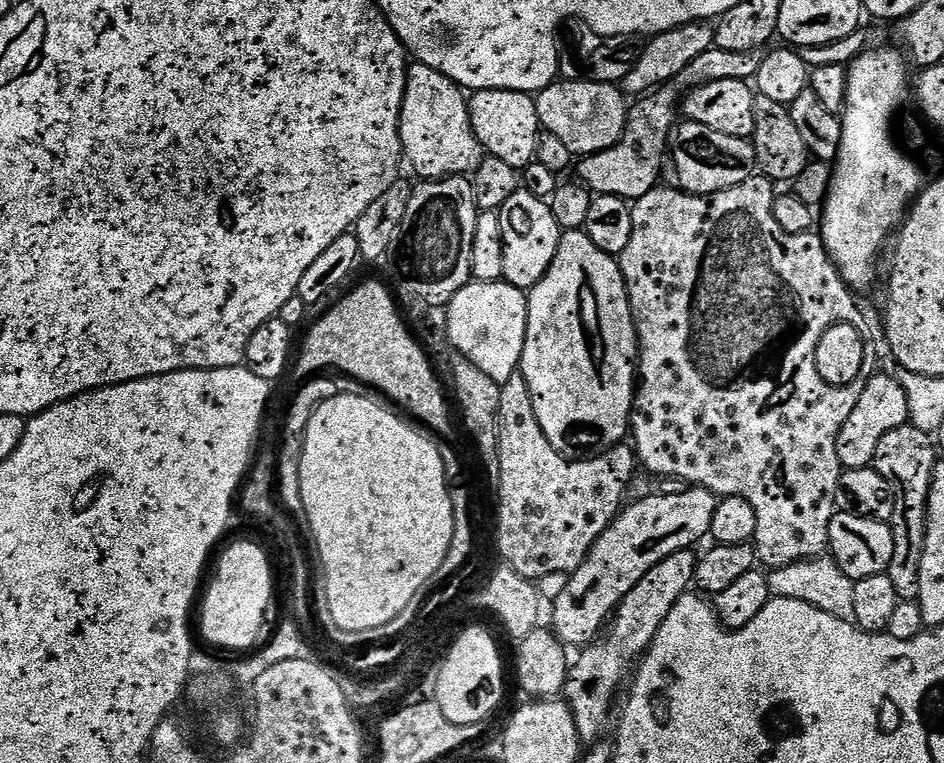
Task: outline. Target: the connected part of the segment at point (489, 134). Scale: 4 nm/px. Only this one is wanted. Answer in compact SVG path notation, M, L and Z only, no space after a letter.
M497 88L472 92L468 113L470 126L474 126L474 134L487 155L502 158L506 166L517 170L529 168L534 163L542 129L535 99L529 93Z

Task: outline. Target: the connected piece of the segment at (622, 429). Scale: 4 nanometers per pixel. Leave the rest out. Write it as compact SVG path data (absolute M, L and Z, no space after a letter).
M568 230L561 235L554 260L546 274L542 274L540 281L527 293L528 317L526 318L526 342L522 350L522 358L518 369L523 376L526 386L530 390L532 409L538 418L538 426L542 426L542 434L567 460L589 460L591 456L600 456L608 452L617 444L625 443L630 432L630 417L636 389L638 387L638 345L636 343L636 327L632 321L632 311L628 301L628 291L620 273L617 257L606 254L590 242L590 238L583 230Z

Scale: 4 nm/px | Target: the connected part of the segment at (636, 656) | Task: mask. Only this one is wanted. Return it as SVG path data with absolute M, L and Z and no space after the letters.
M692 548L670 554L670 558L662 558L662 562L650 569L638 582L638 586L634 586L634 590L630 590L630 594L622 598L622 602L610 617L607 631L595 642L587 645L577 655L581 655L577 660L575 657L574 663L569 667L568 681L562 696L568 709L572 711L581 745L591 746L603 737L600 735L608 724L608 715L612 712L616 691L619 690L628 667L630 672L651 646L662 622L666 622L666 614L674 610L674 606L683 596L689 595L696 578L697 559L697 553Z

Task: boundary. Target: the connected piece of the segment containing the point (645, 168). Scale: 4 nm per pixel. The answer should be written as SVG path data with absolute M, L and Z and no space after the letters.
M713 47L699 58L694 58L682 74L678 74L670 84L665 84L651 94L637 99L628 109L628 121L624 126L622 138L614 146L602 150L593 156L583 157L575 165L579 183L596 196L617 196L619 200L635 202L651 188L661 183L660 167L666 164L666 153L670 148L670 137L677 123L678 105L682 94L702 84L719 80L751 81L758 66L763 62L765 53L743 52L742 50L722 50Z

